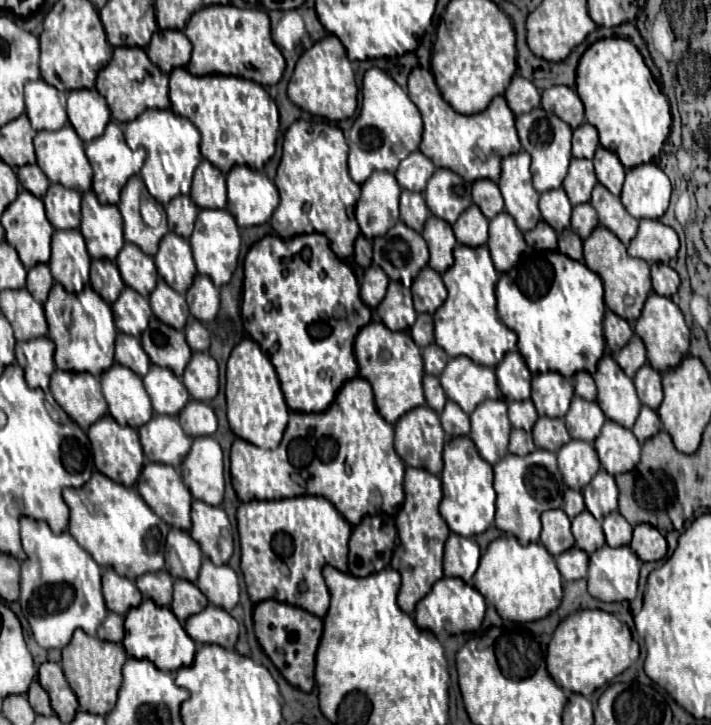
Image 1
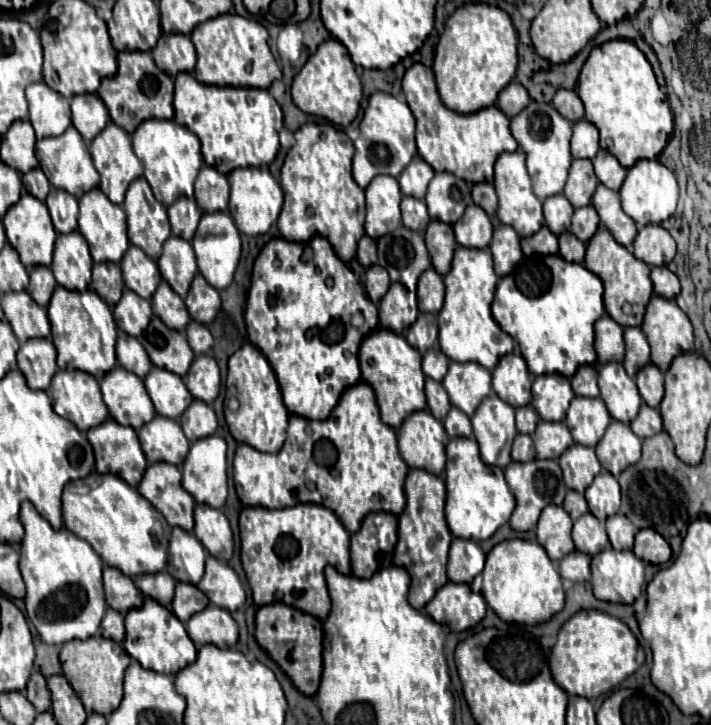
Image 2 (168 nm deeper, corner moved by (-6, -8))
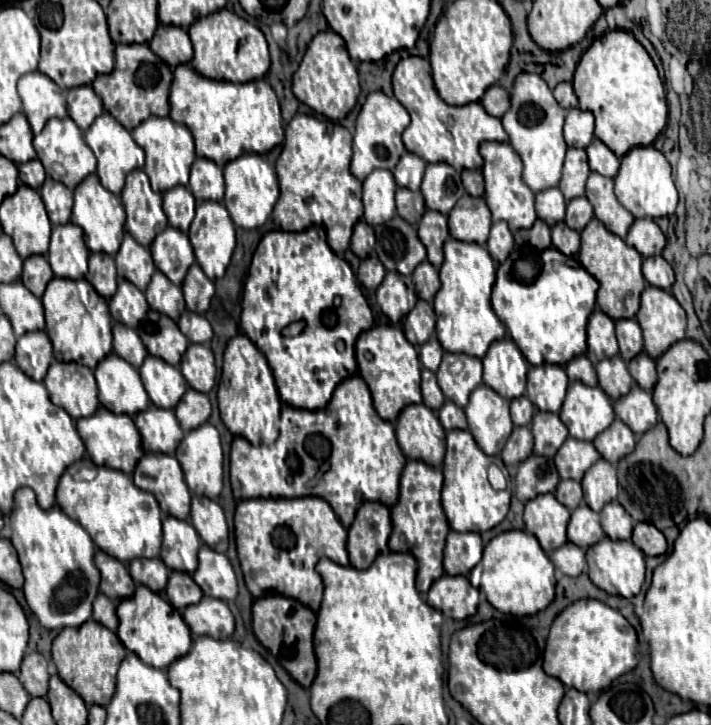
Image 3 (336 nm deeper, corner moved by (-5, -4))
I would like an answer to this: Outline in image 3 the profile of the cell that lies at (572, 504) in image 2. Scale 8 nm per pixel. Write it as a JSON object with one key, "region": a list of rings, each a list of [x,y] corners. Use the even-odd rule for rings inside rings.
{"region":[[[560,480],[554,496],[568,508],[568,510],[574,510],[582,504],[582,488],[580,488],[580,482],[576,480]]]}

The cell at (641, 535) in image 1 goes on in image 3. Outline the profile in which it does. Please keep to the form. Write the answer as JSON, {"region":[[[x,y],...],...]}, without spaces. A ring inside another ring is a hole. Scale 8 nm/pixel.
{"region":[[[638,522],[634,526],[632,540],[646,556],[660,556],[666,552],[666,538],[654,524]]]}

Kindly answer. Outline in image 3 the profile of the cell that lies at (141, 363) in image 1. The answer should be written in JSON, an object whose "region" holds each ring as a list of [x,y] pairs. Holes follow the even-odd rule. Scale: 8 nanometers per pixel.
{"region":[[[114,324],[112,328],[112,336],[114,336],[114,352],[128,360],[134,368],[140,368],[140,364],[144,362],[144,356],[148,356],[140,336],[136,334],[134,328],[128,328],[124,324]]]}

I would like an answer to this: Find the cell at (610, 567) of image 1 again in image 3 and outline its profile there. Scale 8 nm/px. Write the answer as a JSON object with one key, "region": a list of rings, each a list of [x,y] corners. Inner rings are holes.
{"region":[[[604,536],[598,544],[586,550],[586,560],[590,566],[590,580],[604,592],[620,594],[624,598],[632,598],[640,592],[644,584],[644,552],[640,552],[630,540],[610,540]]]}

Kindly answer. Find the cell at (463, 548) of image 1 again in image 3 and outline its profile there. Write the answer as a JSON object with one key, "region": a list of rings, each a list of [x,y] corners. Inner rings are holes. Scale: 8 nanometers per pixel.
{"region":[[[450,530],[444,546],[444,570],[452,576],[468,576],[482,558],[482,538],[478,532]]]}

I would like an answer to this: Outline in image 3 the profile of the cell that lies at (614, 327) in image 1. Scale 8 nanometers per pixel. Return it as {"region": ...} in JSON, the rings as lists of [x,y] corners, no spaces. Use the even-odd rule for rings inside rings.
{"region":[[[598,308],[588,318],[588,352],[592,364],[618,354],[618,342],[614,334],[614,320]]]}

